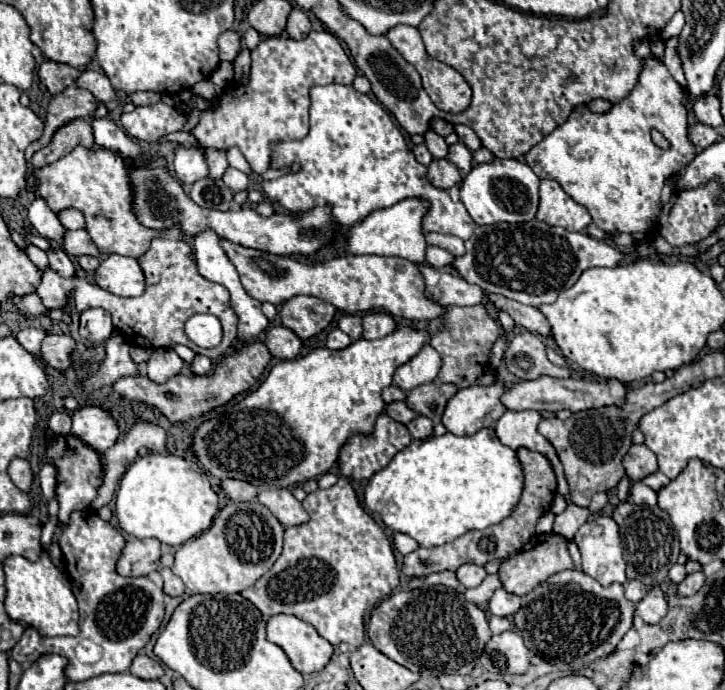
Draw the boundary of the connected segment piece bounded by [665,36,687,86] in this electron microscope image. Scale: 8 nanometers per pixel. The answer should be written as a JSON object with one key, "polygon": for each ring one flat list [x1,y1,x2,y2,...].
{"polygon":[[671,36,667,42,665,42,665,66,669,68,671,76,681,84,685,86,685,76,683,76,683,68,679,64,679,36]]}

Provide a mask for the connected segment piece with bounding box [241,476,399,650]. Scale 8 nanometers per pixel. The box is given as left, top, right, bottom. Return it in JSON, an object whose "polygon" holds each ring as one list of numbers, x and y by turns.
{"polygon":[[343,476,337,480,335,486,327,490,319,488,307,494,307,498,303,500,303,508,309,514,309,522,285,528,285,548,281,556,267,574,263,574,251,588,243,590,241,594,249,598,261,610,263,616,293,614,313,624,317,632,333,646,339,646,339,642,347,642,355,650,363,644,365,638,365,626,363,626,365,612,373,610,379,600,389,596,399,586,399,572,391,542,385,530,359,504,355,490]]}

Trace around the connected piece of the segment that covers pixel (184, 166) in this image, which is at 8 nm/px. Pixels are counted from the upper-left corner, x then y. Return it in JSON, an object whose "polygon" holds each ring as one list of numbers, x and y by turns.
{"polygon":[[177,146,177,150,175,150,175,172,177,172,177,178,189,186,193,182,205,178,207,176,207,164,203,158,203,150,191,150,191,148]]}

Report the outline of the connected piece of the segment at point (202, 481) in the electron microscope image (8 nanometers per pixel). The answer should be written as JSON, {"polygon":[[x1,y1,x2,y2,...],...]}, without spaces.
{"polygon":[[149,454,137,458,123,474,115,514,125,534,135,538,157,538,169,546,181,546,205,532,219,512,219,496,213,490,205,470,187,458,175,454]]}

